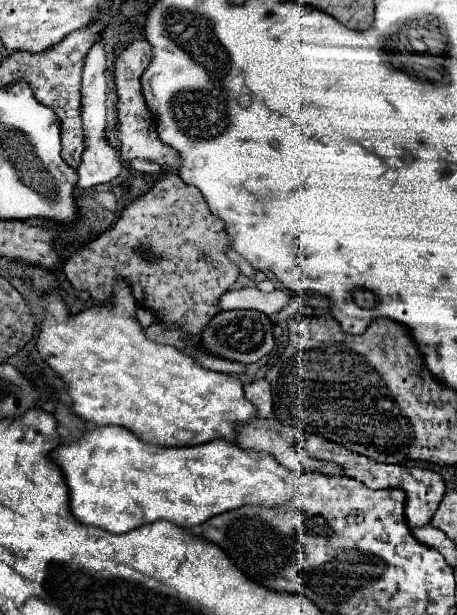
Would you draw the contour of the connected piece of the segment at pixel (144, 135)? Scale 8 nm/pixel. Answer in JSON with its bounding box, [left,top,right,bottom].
[114,39,179,169]

